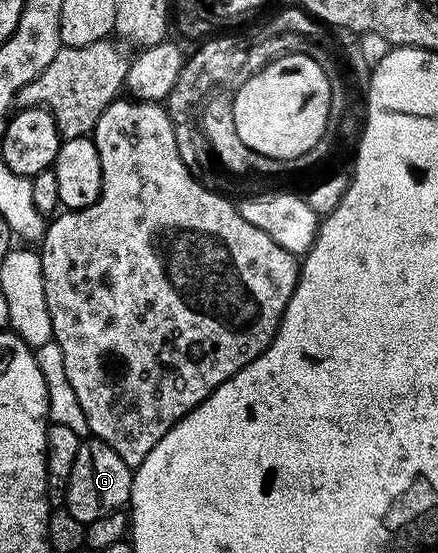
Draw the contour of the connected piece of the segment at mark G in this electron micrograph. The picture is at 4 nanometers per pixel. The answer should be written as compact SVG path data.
M92 437L82 438L71 477L67 481L64 510L69 511L75 521L84 524L96 521L98 517L107 517L107 513L112 511L122 510L131 497L133 472L134 468L128 467L111 445Z

